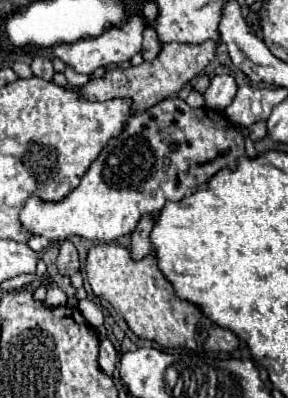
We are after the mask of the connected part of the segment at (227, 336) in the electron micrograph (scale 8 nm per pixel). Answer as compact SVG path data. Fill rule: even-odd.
M101 243L91 247L87 255L85 271L93 293L109 301L139 339L155 341L167 349L187 347L187 349L207 349L207 351L223 351L223 353L231 353L239 345L239 339L235 337L233 331L209 323L209 319L201 313L199 307L195 307L189 301L181 301L173 293L173 287L157 269L155 255L143 257L141 261L133 261L129 249Z

